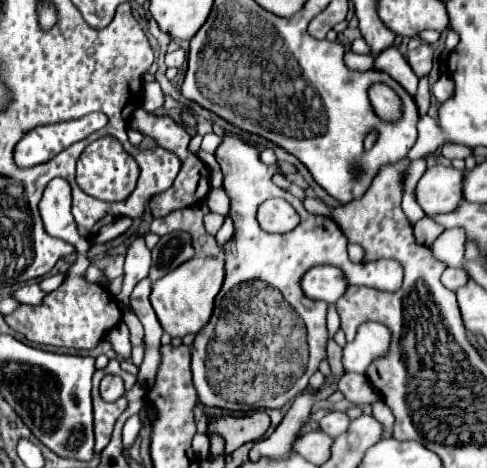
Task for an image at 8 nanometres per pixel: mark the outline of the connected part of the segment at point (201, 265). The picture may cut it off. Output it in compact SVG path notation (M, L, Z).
M192 258L180 264L176 270L168 272L164 278L152 284L150 302L164 328L172 338L184 338L186 334L196 334L212 316L214 298L222 288L226 276L224 262L218 258Z

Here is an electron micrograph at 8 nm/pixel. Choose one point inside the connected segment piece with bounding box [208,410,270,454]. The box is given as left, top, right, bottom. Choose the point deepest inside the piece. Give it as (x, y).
(236, 431)

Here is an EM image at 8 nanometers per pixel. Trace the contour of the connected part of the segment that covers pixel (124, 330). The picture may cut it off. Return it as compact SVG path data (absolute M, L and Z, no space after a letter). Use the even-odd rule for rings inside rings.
M120 322L116 328L110 330L108 340L112 342L112 346L114 346L114 350L118 352L118 356L130 358L132 346L130 346L130 340L128 340L128 338L130 338L130 334L128 334L128 326L126 326L124 322Z

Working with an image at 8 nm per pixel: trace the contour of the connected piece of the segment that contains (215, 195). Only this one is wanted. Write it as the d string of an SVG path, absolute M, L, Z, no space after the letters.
M212 188L208 192L208 208L212 212L218 212L222 216L228 216L230 212L230 200L228 200L228 194L222 190L222 188Z

